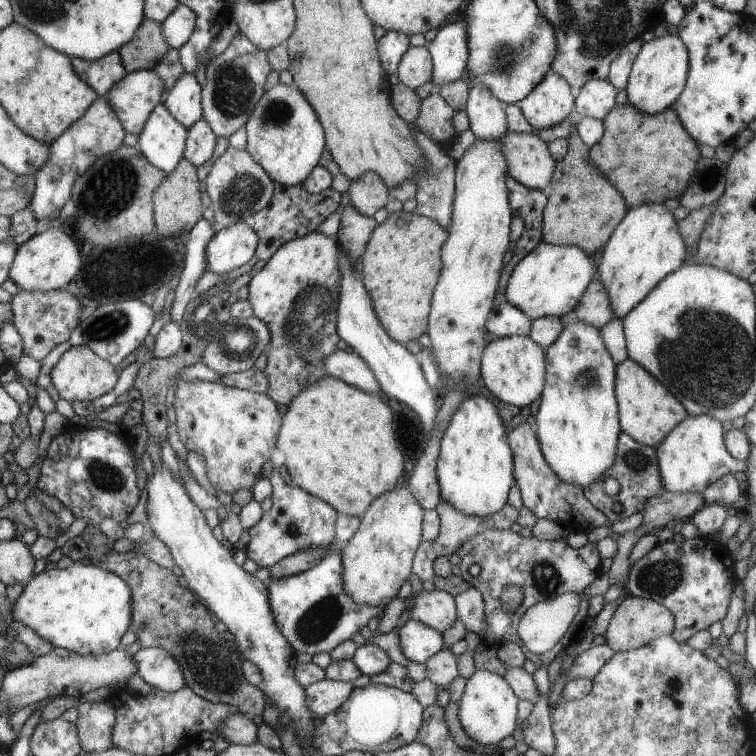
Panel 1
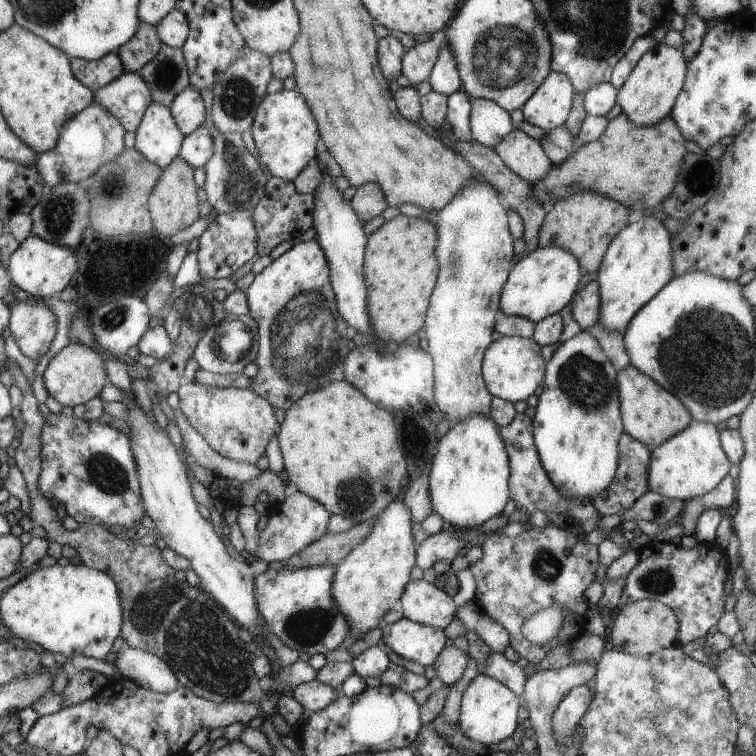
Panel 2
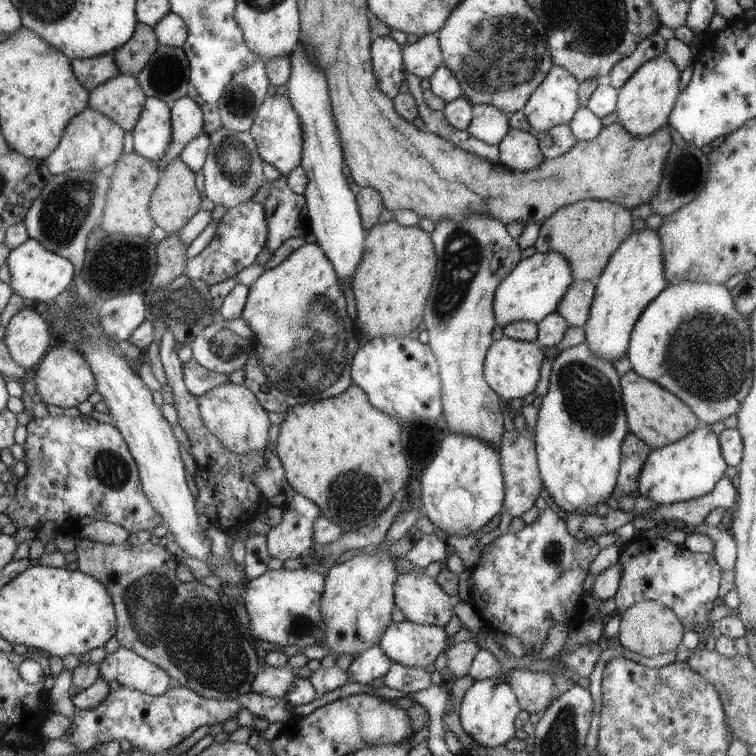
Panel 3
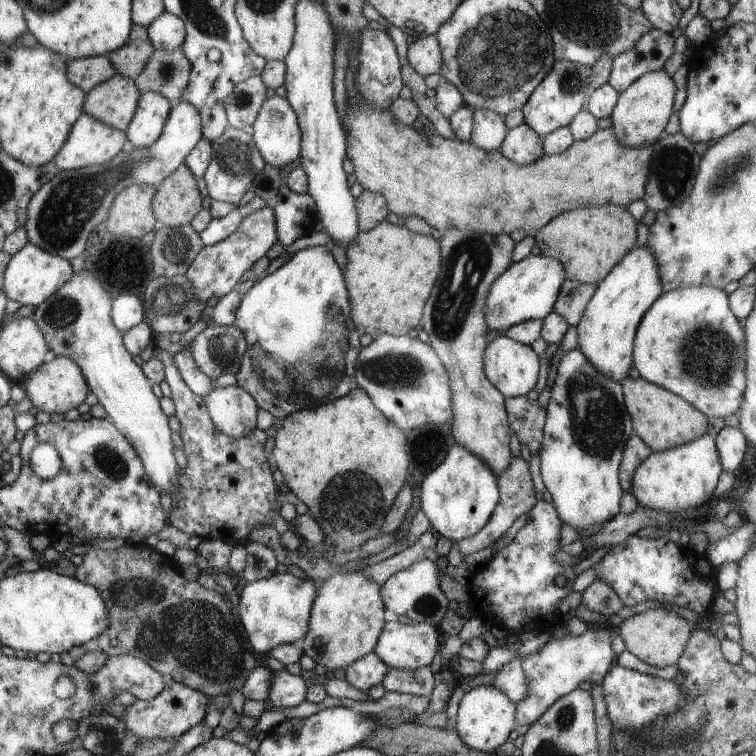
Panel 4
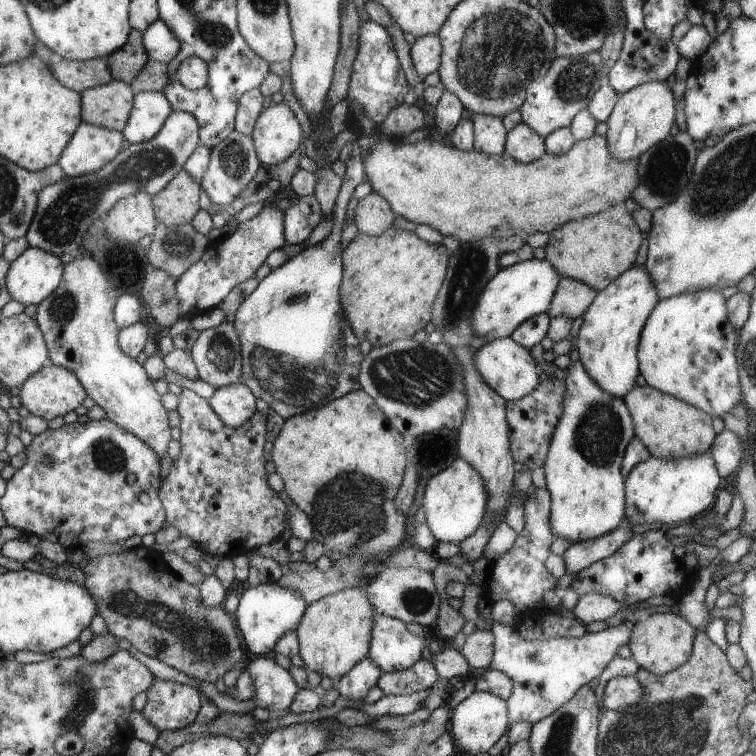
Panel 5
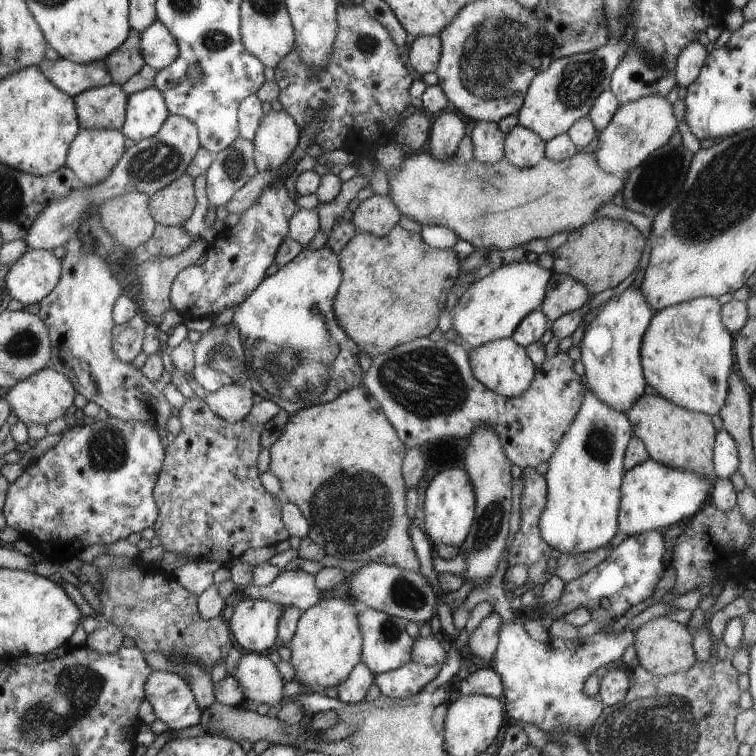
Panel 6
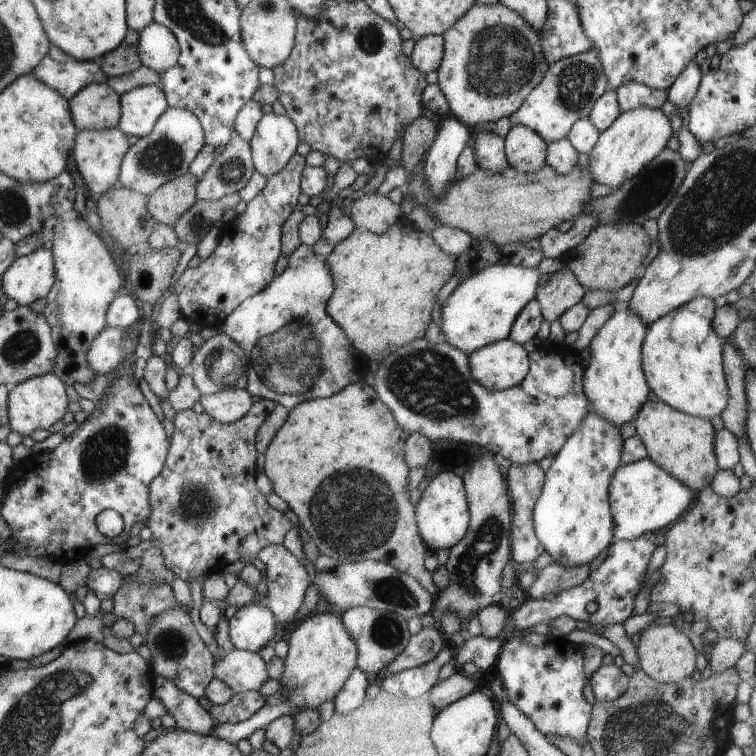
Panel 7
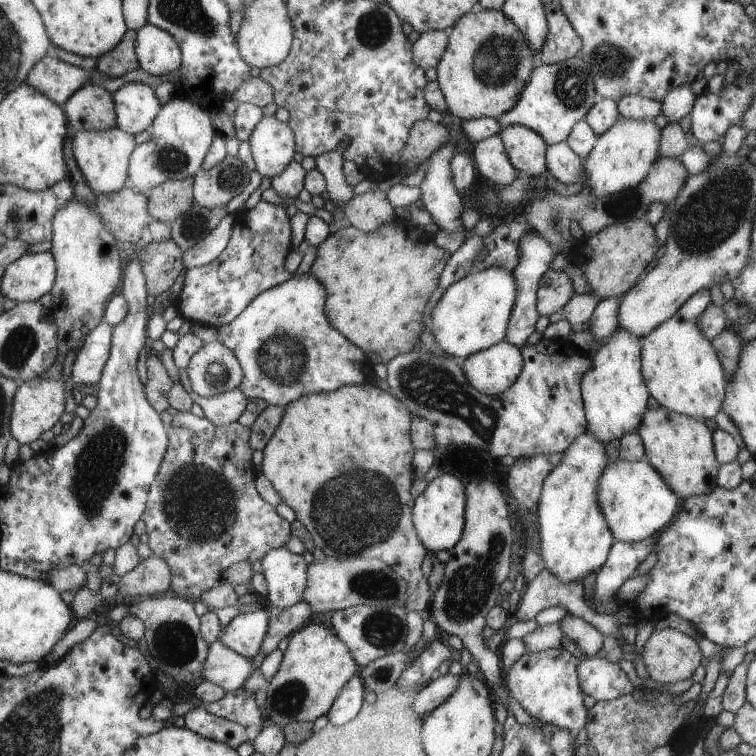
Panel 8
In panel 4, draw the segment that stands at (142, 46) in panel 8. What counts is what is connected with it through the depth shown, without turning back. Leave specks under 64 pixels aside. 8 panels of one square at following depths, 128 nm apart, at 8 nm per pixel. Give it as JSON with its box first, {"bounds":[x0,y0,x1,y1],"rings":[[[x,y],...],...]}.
{"bounds":[147,12,187,51],"rings":[[[169,12],[160,15],[147,29],[155,50],[178,51],[187,36],[184,21]]]}

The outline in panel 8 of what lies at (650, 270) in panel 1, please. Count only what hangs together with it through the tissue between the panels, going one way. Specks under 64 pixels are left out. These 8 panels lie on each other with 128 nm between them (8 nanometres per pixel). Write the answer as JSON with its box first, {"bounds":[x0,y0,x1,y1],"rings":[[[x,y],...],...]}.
{"bounds":[582,326,650,444],"rings":[[[619,326],[611,336],[600,350],[593,353],[594,364],[582,380],[587,415],[586,431],[604,444],[615,440],[618,442],[624,434],[633,433],[641,426],[648,408],[646,402],[650,398],[649,388],[644,386],[645,378],[640,370],[640,338]]]}

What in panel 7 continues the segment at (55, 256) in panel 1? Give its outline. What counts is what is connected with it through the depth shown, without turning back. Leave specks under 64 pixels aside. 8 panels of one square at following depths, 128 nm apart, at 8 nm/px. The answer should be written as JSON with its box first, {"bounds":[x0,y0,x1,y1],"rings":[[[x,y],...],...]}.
{"bounds":[3,247,55,305],"rings":[[[40,247],[30,254],[16,257],[4,276],[3,289],[8,298],[13,298],[19,305],[30,305],[44,298],[55,284],[55,255],[50,249]]]}

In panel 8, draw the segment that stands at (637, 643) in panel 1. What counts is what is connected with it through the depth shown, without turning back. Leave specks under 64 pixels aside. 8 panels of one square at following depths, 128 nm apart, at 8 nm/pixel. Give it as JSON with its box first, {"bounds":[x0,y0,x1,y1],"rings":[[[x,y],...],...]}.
{"bounds":[641,627,702,683],"rings":[[[668,627],[654,630],[644,645],[641,660],[652,680],[674,683],[694,674],[702,660],[700,651],[689,635]]]}

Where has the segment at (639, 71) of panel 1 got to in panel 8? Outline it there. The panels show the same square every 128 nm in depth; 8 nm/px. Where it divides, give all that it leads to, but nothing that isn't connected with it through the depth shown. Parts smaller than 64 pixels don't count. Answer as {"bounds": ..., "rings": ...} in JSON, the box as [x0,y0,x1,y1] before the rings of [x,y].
{"bounds":[585,117,662,198],"rings":[[[620,117],[614,127],[597,138],[596,144],[585,158],[588,193],[600,198],[640,184],[652,170],[659,156],[660,139],[662,139],[662,129],[658,128],[654,121]]]}

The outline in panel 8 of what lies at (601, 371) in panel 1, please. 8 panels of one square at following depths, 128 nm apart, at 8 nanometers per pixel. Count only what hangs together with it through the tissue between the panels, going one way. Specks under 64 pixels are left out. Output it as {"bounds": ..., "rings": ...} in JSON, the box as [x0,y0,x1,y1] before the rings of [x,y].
{"bounds":[538,431,614,583],"rings":[[[584,431],[564,452],[564,458],[543,484],[538,506],[539,554],[544,566],[563,583],[572,583],[590,572],[598,572],[614,546],[611,528],[598,501],[599,478],[607,466],[605,446]]]}

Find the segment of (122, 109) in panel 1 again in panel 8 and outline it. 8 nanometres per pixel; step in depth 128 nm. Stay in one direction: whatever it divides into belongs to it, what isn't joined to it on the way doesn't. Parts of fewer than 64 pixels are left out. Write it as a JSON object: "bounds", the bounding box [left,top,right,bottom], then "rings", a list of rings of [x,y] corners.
{"bounds":[62,82,118,131],"rings":[[[90,82],[66,99],[62,107],[74,131],[105,131],[118,123],[112,93]]]}

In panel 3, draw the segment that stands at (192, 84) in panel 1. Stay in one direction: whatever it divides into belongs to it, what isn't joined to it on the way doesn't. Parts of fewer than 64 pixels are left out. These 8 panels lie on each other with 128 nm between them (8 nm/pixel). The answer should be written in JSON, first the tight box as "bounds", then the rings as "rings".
{"bounds":[155,95,206,170],"rings":[[[188,95],[175,100],[171,107],[172,138],[167,151],[156,159],[155,165],[163,170],[180,154],[191,140],[204,132],[206,123],[203,107]]]}

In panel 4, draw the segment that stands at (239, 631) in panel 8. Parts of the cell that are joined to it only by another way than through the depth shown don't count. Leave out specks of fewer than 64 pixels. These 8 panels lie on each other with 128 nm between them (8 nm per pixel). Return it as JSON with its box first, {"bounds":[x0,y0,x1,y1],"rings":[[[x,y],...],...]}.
{"bounds":[236,573,318,657],"rings":[[[274,573],[269,577],[248,583],[239,595],[236,606],[247,629],[252,650],[263,657],[279,644],[295,643],[310,628],[312,603],[318,589],[312,579],[298,578],[290,573]]]}

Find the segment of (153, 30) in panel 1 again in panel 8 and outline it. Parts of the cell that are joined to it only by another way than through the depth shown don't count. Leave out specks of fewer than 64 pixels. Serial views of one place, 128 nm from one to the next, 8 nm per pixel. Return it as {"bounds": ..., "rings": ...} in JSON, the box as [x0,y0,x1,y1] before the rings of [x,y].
{"bounds":[96,30,140,77],"rings":[[[127,30],[127,34],[112,50],[97,58],[96,68],[111,77],[121,77],[127,72],[140,68],[139,57],[135,49],[138,32]]]}

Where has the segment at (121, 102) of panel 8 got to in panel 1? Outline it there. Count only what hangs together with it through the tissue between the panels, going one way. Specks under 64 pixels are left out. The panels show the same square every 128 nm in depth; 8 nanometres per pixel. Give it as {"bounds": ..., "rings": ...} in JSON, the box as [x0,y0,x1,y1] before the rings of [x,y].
{"bounds":[135,103,188,174],"rings":[[[160,103],[140,132],[135,148],[156,168],[170,174],[184,157],[187,138],[188,128],[176,121],[167,106]]]}

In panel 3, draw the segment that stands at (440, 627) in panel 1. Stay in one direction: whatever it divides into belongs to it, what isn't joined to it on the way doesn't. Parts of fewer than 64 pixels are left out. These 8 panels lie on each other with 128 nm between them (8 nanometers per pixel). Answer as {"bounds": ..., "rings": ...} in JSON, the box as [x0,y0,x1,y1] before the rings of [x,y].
{"bounds":[395,573,458,627],"rings":[[[411,573],[399,574],[399,578],[395,582],[395,604],[404,613],[406,621],[444,627],[451,619],[453,607],[458,601],[458,597],[454,598],[445,593],[438,581],[425,573],[422,576]]]}

